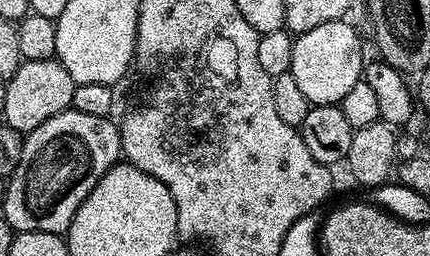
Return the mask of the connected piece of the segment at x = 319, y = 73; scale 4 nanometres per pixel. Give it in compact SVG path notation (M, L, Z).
M340 20L329 24L317 24L317 28L309 28L309 32L295 38L289 72L293 80L297 80L301 92L305 92L305 96L314 105L338 104L345 92L349 92L353 84L361 81L365 57L363 58L363 46L359 43L359 34L354 28L356 29L350 21Z

